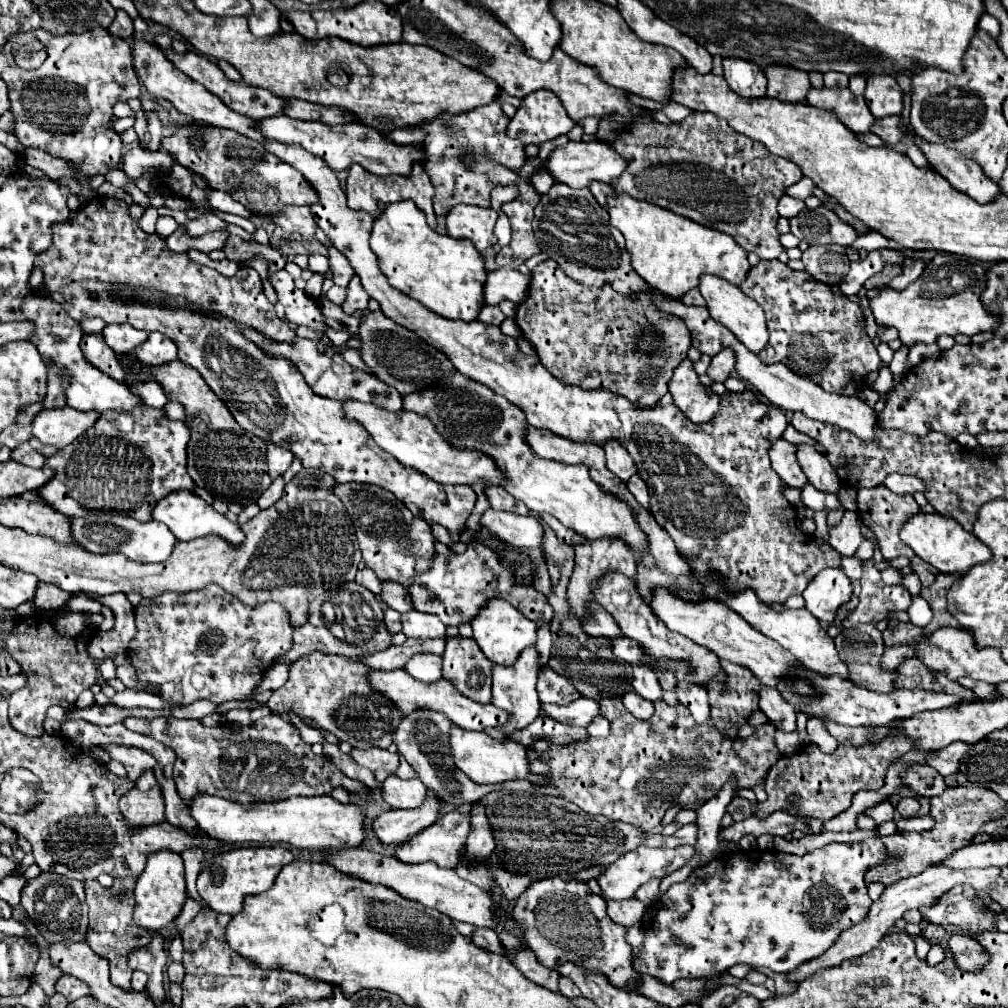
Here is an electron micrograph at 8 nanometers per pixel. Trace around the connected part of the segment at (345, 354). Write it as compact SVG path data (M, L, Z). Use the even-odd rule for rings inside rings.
M347 349L347 351L341 351L341 357L343 357L343 359L345 359L349 365L353 365L353 367L363 369L363 371L369 371L369 369L365 367L365 363L361 361L359 351L355 351L355 349Z

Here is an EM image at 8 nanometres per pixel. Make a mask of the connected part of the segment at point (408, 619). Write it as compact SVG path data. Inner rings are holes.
M405 613L401 615L403 633L407 637L419 637L419 639L445 639L445 625L439 621L439 617L433 617L429 613Z

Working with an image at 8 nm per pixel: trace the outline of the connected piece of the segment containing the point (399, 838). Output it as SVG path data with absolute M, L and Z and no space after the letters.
M429 791L429 797L425 799L425 805L417 809L391 809L387 813L381 813L373 819L373 833L379 837L383 845L399 847L407 843L411 837L415 837L425 827L433 825L437 821L439 801Z

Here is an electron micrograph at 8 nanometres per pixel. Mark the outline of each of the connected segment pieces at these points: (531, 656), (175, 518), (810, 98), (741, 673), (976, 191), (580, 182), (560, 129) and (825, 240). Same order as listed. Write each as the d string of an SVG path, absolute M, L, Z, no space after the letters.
M535 645L525 647L521 651L521 655L517 657L517 661L513 665L495 665L493 667L493 699L491 703L509 711L509 715L513 717L513 721L509 725L501 725L501 727L493 727L487 729L487 733L491 737L497 739L505 739L505 733L511 733L515 729L523 729L525 725L529 725L531 721L535 721L539 717L539 709L541 709L541 701L537 697L537 677L541 671L541 663L539 663L539 651Z
M171 491L167 497L163 497L161 501L155 503L153 519L159 521L159 523L165 523L175 533L175 537L179 541L191 541L195 537L203 537L203 535L209 535L209 533L217 533L217 535L225 537L227 541L231 541L233 545L241 543L241 539L243 539L239 525L231 523L225 515L217 513L209 503L205 503L193 491Z
M811 89L807 95L807 103L821 109L833 109L839 119L853 129L855 133L869 133L875 117L869 113L863 97L855 97L849 89Z
M721 663L725 671L725 681L709 681L707 693L711 705L711 721L727 739L737 739L739 727L749 723L749 717L759 710L759 679L749 673L749 669L733 663Z
M915 137L915 141L935 171L955 189L961 189L979 203L993 203L1001 195L999 185L993 183L975 161L961 157L961 153L953 153L953 149L945 149L943 145L929 145L919 137Z
M569 141L567 145L557 147L549 155L547 169L555 177L555 181L561 181L561 183L573 185L575 189L581 189L581 187L587 187L591 181L611 183L613 179L617 179L627 169L627 161L615 149L611 149L607 143L601 143L601 141L575 143L575 141Z
M533 91L521 101L515 117L509 123L507 133L509 137L521 139L525 145L539 145L547 139L569 133L573 125L573 119L565 113L565 107L555 93Z
M829 207L803 209L797 217L789 219L791 233L809 245L851 245L861 237L857 229L841 221Z

